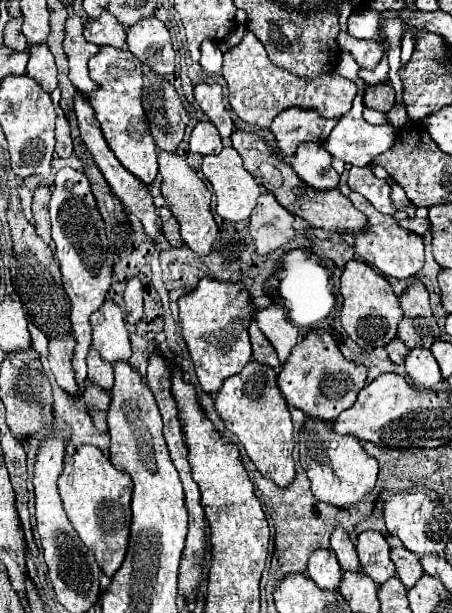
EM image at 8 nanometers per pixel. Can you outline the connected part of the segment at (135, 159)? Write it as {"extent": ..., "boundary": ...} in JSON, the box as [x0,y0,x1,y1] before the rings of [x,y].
{"extent":[89,45,157,185],"boundary":[[[103,45],[99,53],[89,61],[89,77],[97,83],[97,89],[95,93],[91,93],[89,103],[95,111],[109,149],[119,159],[119,163],[127,167],[129,173],[139,177],[143,185],[151,185],[157,175],[157,149],[141,107],[141,61],[127,49]]]}

